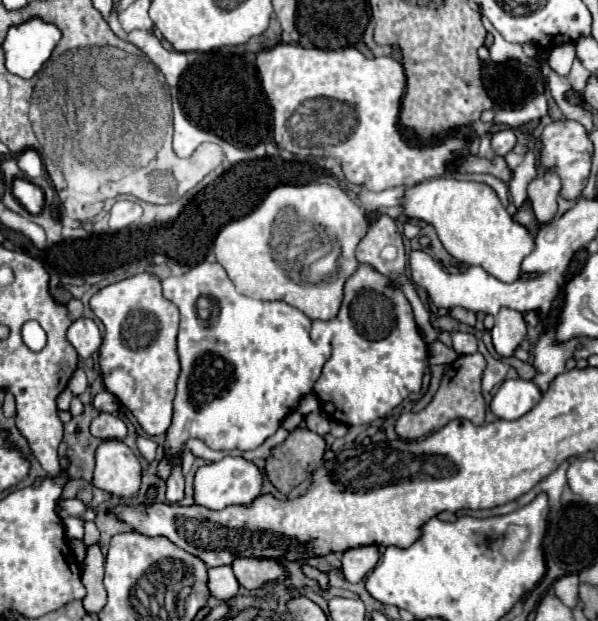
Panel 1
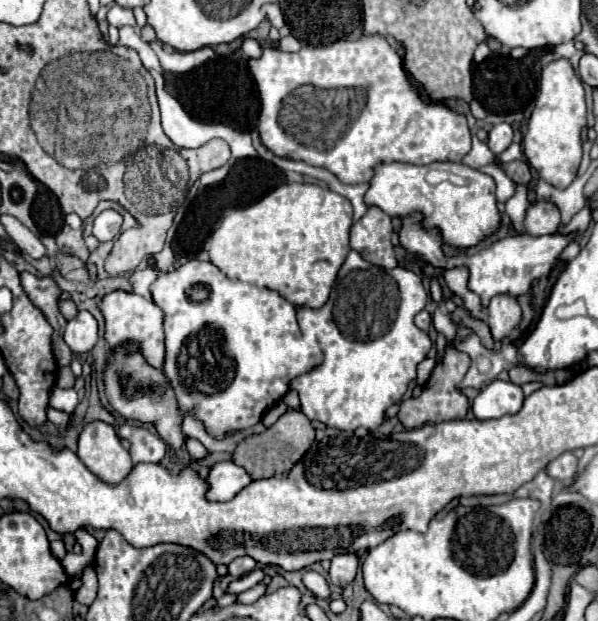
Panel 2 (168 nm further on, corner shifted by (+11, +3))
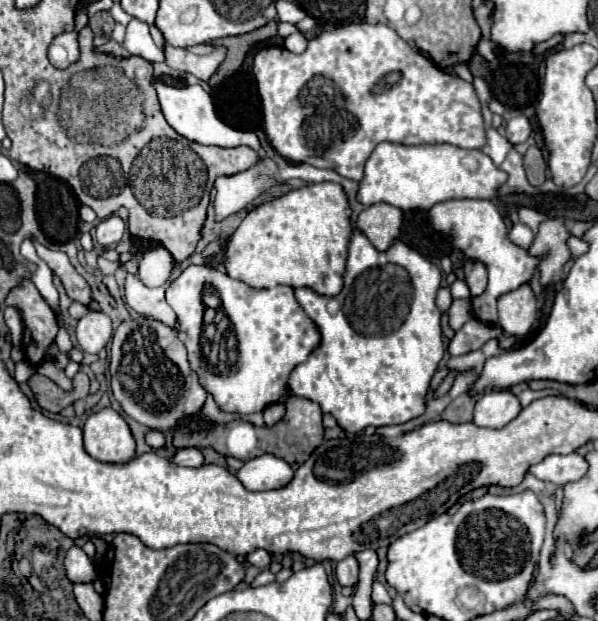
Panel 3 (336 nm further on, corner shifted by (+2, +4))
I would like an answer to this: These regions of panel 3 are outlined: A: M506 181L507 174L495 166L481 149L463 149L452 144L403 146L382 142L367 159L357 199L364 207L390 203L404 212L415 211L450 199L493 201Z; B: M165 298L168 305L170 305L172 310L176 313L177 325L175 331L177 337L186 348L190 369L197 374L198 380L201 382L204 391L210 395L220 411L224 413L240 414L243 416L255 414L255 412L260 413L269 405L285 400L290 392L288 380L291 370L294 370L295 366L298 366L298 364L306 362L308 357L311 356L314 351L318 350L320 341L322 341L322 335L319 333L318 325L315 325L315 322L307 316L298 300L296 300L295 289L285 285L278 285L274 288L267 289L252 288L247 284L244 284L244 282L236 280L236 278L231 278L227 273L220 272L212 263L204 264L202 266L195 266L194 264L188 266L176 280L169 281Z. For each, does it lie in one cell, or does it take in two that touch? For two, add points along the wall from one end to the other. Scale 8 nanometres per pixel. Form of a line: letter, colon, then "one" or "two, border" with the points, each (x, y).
A: one
B: one

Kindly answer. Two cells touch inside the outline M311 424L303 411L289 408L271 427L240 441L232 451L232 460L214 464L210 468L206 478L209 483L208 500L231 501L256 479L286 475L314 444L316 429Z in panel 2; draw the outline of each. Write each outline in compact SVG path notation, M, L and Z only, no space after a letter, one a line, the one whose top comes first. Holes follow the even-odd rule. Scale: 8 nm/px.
M289 408L271 427L240 441L232 451L232 461L249 472L254 480L286 475L314 444L316 429L311 424L303 411Z
M232 460L214 464L206 480L209 483L207 498L213 502L231 501L254 481L249 472Z

